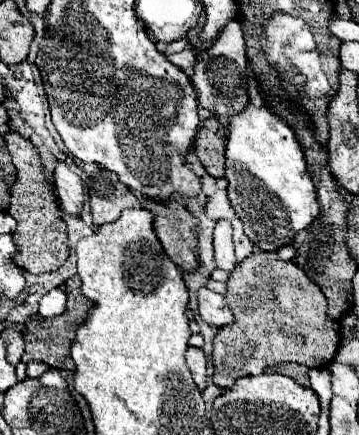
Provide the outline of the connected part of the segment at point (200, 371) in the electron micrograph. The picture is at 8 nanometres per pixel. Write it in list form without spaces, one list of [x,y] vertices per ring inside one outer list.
[[[189,346],[187,348],[187,354],[185,354],[185,362],[187,362],[187,368],[189,372],[193,374],[193,380],[199,388],[205,388],[205,354],[201,348],[193,348]]]

